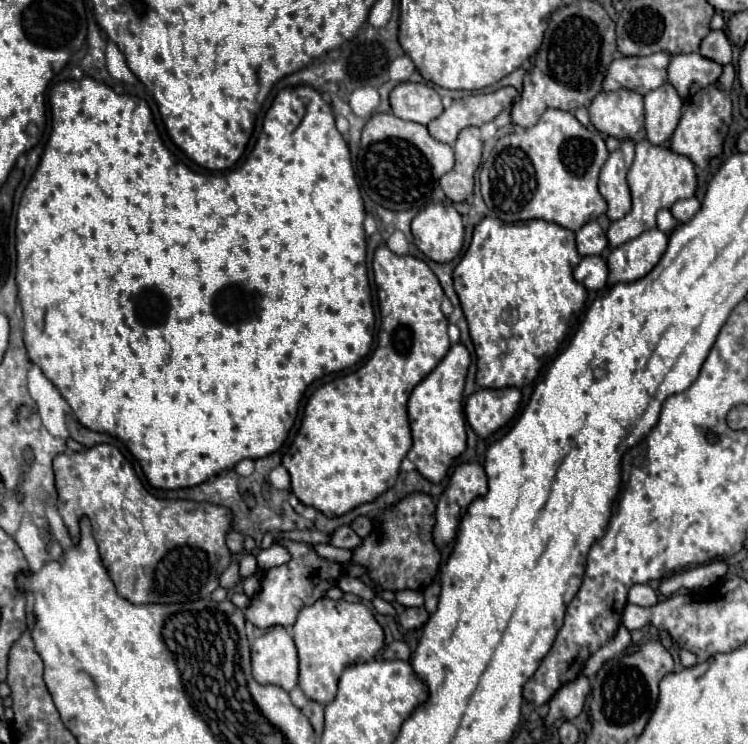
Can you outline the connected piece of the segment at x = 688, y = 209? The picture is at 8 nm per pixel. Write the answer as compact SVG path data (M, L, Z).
M690 198L690 200L678 200L678 202L670 208L670 212L672 212L672 216L674 216L680 224L684 224L684 222L688 222L688 220L692 218L692 214L696 214L698 208L700 208L700 202L698 202L696 198Z

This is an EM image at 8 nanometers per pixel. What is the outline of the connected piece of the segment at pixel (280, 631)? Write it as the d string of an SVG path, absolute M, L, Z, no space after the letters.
M284 626L270 628L252 644L252 674L258 684L276 684L290 692L298 684L298 656Z

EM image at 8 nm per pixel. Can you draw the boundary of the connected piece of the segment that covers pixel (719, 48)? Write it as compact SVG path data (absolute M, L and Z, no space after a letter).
M712 30L704 42L700 44L700 54L712 58L720 64L728 64L732 60L732 46L728 46L728 36L722 30Z

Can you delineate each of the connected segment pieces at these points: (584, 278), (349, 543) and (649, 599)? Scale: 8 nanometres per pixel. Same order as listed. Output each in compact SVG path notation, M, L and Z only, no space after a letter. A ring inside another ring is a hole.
M584 256L574 268L574 278L588 290L604 290L608 282L608 266L600 256Z
M340 526L334 534L332 534L332 546L338 546L338 548L348 548L348 550L354 550L362 544L362 538L350 528L350 526Z
M634 584L628 592L628 602L630 604L636 604L636 606L644 606L644 608L650 608L658 602L658 596L656 592L646 586L646 584Z

